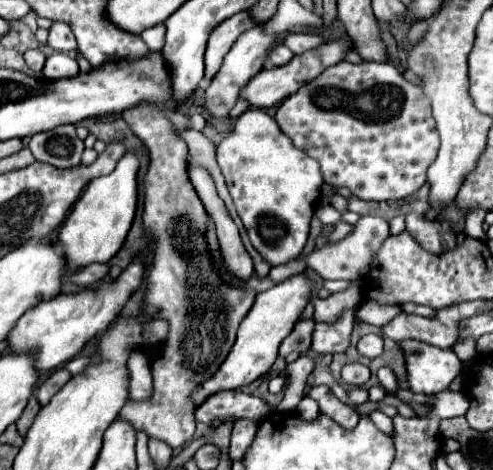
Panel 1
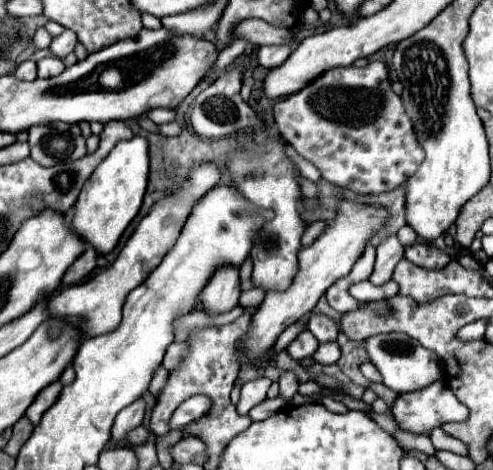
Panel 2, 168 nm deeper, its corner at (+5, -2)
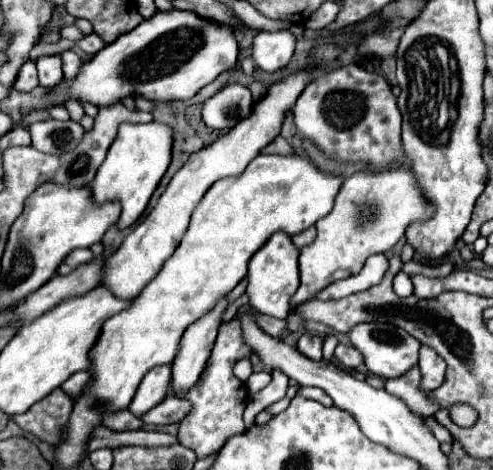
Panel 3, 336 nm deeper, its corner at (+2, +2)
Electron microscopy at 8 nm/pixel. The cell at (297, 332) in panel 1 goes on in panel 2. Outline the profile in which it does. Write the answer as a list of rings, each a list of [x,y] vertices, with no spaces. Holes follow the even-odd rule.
[[[300,332],[298,338],[294,342],[290,342],[290,346],[286,348],[286,352],[294,358],[294,360],[306,360],[306,358],[312,358],[312,354],[316,352],[318,348],[318,340],[308,332]]]

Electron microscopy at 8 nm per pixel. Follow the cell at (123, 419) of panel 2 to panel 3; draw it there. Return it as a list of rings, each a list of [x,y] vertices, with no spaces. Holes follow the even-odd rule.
[[[165,364],[161,368],[153,368],[141,380],[137,394],[135,394],[133,402],[129,404],[129,412],[133,412],[133,416],[141,418],[145,412],[149,412],[155,404],[159,404],[165,398],[165,390],[169,384],[171,384],[169,364]]]

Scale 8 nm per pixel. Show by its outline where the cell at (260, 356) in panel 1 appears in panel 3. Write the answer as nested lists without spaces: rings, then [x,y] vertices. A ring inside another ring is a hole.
[[[405,166],[385,172],[357,172],[347,178],[335,198],[333,210],[315,224],[317,238],[301,248],[301,284],[291,296],[291,308],[315,298],[331,282],[357,274],[371,254],[391,250],[411,222],[425,220],[431,212],[433,208],[423,200],[413,170]]]

